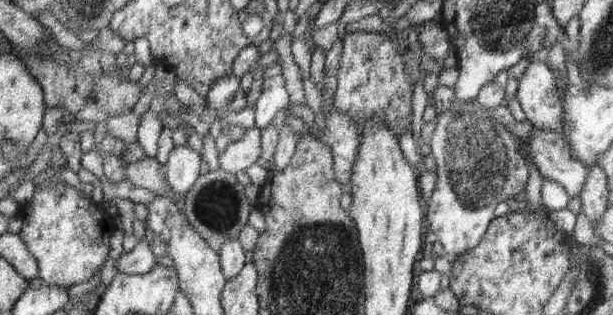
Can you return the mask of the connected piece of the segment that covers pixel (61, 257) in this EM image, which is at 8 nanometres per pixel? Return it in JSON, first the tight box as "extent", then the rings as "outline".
{"extent":[17,181,116,288],"outline":[[[65,181],[55,185],[37,185],[28,203],[19,205],[17,218],[23,218],[19,236],[38,263],[38,277],[47,285],[69,288],[97,275],[97,269],[109,255],[109,240],[116,230],[114,217],[85,199],[76,187]]]}

